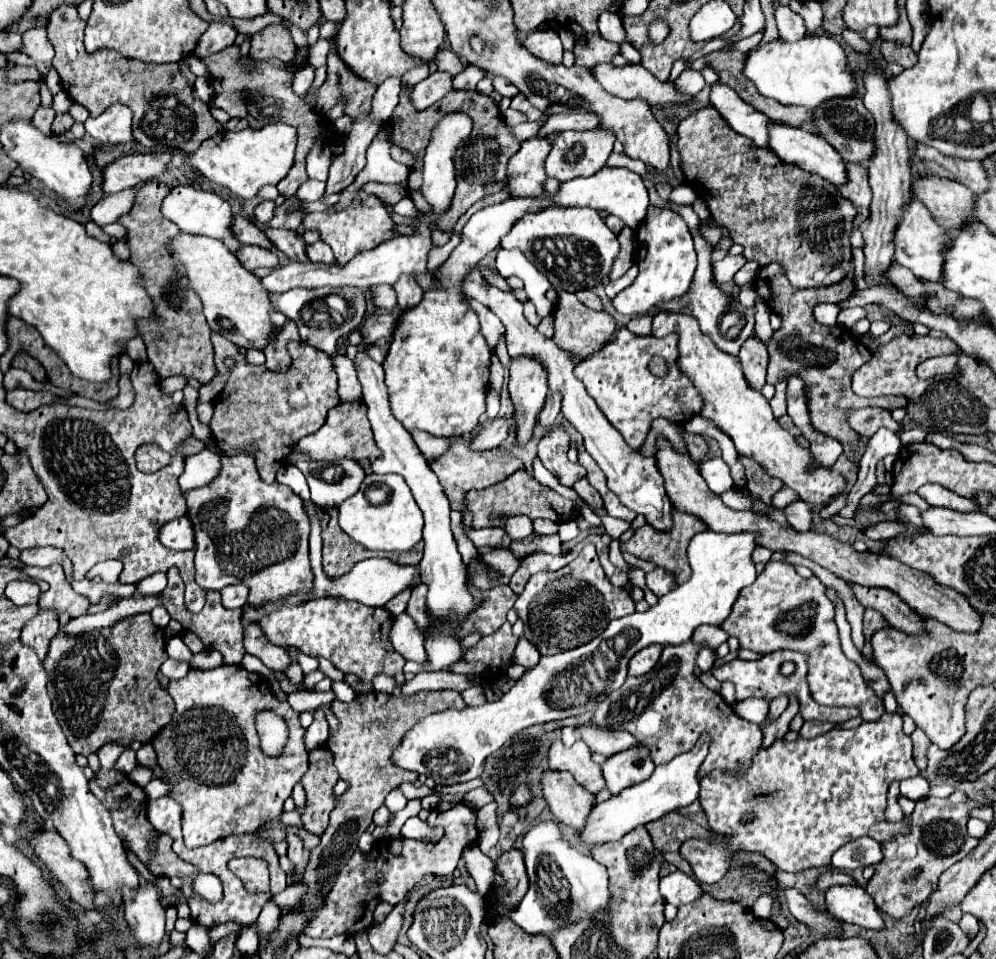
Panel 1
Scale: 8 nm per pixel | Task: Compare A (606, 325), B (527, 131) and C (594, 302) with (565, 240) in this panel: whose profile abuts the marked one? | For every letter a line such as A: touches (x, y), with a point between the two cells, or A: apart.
A: touches (567, 291)
B: apart
C: touches (584, 289)

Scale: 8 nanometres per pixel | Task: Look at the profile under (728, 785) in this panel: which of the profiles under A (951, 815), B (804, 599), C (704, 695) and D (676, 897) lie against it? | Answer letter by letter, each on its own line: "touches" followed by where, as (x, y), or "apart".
A: touches (900, 834)
B: touches (875, 719)
C: touches (731, 769)
D: touches (699, 882)

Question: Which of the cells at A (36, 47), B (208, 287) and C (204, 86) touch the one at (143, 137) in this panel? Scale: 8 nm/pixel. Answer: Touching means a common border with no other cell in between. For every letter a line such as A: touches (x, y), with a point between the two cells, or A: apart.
A: touches (51, 44)
B: apart
C: touches (196, 93)

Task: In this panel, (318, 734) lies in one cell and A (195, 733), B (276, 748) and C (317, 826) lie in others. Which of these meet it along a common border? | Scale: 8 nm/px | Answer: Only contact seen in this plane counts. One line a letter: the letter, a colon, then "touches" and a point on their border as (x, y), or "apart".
A: touches (304, 741)
B: apart
C: touches (317, 748)

